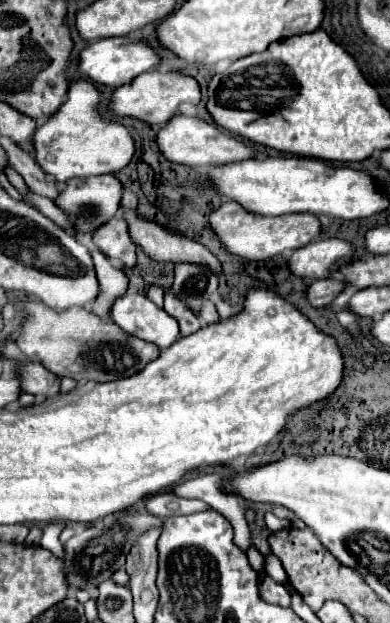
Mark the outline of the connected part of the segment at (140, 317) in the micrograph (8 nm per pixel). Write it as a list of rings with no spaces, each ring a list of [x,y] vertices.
[[[124,294],[114,302],[110,318],[126,332],[150,340],[160,350],[166,350],[180,338],[178,320],[152,304],[144,294]]]

